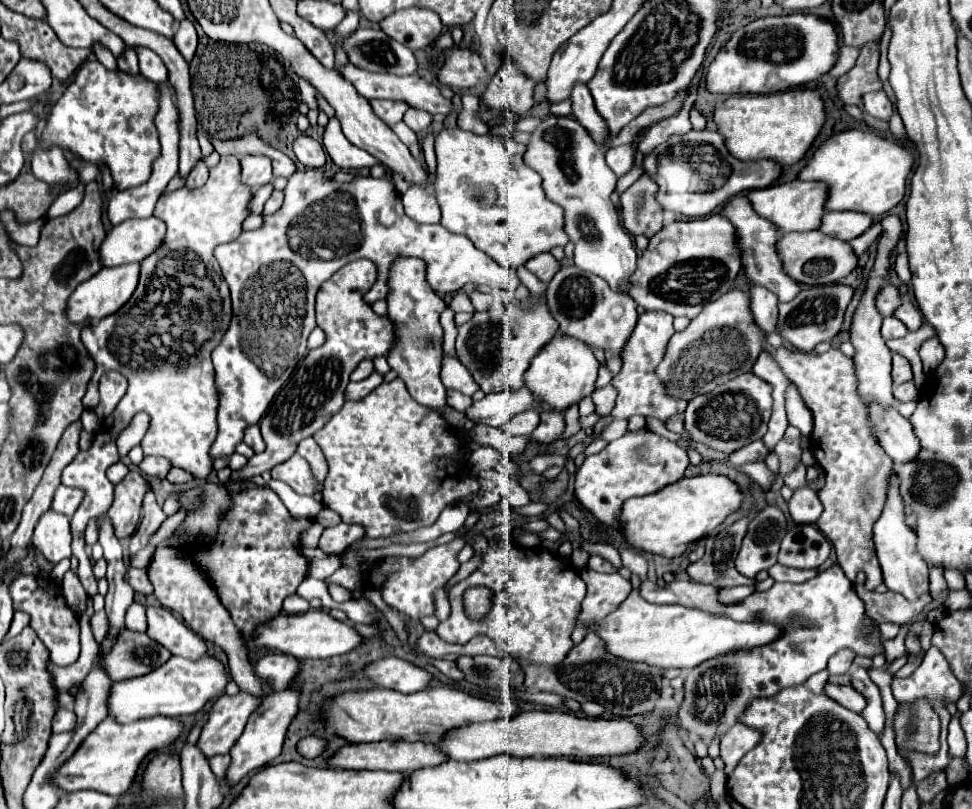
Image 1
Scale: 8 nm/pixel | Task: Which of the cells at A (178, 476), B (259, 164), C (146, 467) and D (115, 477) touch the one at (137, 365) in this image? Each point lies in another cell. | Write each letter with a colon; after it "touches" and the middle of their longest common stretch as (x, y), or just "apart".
A: touches (184, 470)
B: touches (240, 176)
C: touches (159, 456)
D: touches (107, 473)

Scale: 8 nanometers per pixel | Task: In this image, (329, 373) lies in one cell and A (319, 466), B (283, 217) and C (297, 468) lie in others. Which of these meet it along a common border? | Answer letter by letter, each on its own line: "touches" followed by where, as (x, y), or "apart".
A: touches (301, 440)
B: touches (335, 273)
C: touches (283, 461)

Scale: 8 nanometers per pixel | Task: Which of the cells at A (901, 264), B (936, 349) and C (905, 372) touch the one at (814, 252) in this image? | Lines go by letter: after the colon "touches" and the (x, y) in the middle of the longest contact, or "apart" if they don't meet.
A: apart
B: apart
C: apart

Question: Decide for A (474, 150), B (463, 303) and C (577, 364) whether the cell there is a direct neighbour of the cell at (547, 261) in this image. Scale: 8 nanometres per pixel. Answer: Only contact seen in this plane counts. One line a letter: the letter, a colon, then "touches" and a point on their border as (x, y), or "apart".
A: touches (535, 255)
B: apart
C: apart

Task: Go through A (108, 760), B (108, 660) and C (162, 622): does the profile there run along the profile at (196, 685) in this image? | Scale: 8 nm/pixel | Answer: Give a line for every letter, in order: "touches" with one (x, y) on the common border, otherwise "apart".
A: touches (140, 718)
B: touches (147, 673)
C: touches (189, 658)

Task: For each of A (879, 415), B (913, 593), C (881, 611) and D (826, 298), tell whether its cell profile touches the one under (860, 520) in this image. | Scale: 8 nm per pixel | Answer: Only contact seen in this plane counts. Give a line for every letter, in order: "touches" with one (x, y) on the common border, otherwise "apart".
A: touches (876, 438)
B: touches (875, 523)
C: touches (864, 581)
D: touches (803, 351)

